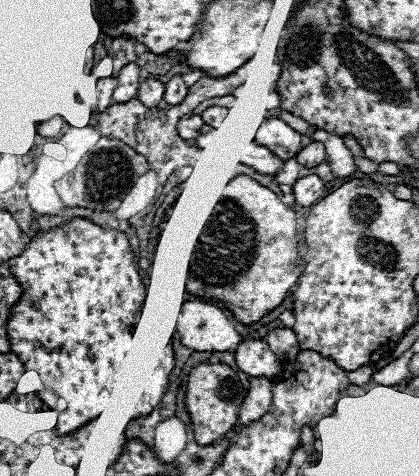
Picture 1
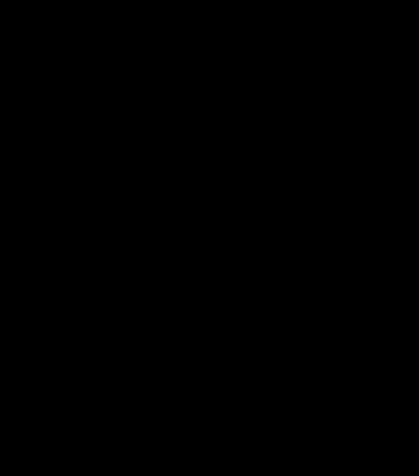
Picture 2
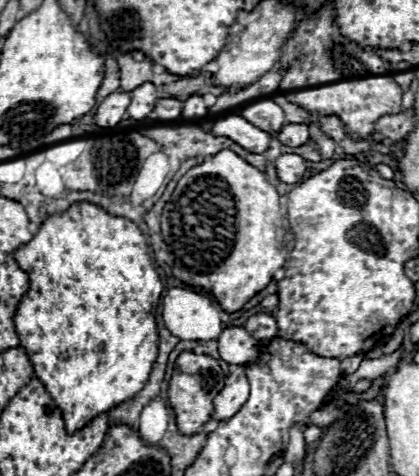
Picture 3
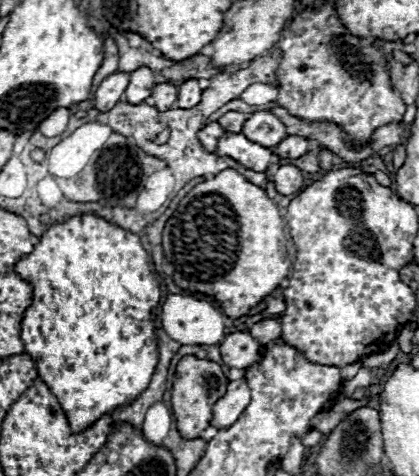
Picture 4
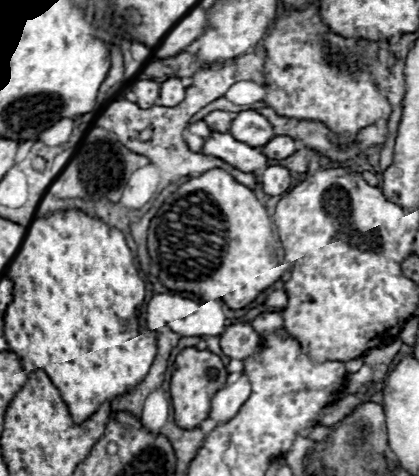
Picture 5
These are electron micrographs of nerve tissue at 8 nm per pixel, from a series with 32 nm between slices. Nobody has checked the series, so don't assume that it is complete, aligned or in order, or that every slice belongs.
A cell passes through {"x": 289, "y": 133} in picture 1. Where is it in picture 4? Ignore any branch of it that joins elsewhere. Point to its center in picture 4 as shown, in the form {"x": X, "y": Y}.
{"x": 264, "y": 128}

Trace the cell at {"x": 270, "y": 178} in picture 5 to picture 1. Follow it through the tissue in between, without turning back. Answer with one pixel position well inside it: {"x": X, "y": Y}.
{"x": 308, "y": 190}

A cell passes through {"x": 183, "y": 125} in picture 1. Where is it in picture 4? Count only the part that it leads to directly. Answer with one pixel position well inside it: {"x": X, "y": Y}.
{"x": 209, "y": 134}

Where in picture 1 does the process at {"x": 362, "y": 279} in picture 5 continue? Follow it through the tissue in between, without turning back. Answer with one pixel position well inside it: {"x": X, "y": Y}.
{"x": 354, "y": 301}

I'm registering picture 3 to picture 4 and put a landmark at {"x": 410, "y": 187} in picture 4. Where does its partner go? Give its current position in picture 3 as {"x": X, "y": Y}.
{"x": 413, "y": 178}

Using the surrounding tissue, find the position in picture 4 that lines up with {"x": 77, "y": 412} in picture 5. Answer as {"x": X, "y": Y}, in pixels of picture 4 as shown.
{"x": 76, "y": 420}

